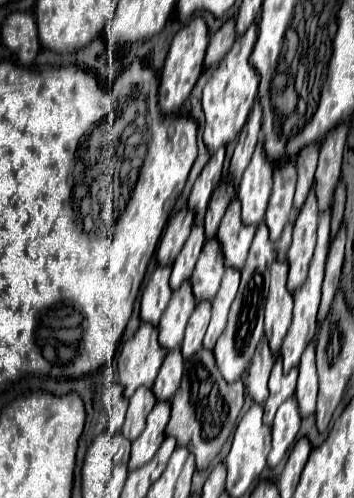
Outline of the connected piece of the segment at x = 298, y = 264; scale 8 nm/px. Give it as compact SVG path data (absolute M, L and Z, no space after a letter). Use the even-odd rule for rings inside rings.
M311 189L305 205L301 207L301 211L297 215L297 221L293 227L293 243L287 253L287 261L289 261L287 287L291 291L295 291L295 287L299 287L299 283L303 283L303 275L307 275L307 267L309 267L309 261L311 261L313 249L315 249L317 221L319 221L319 209L317 209L315 191Z

